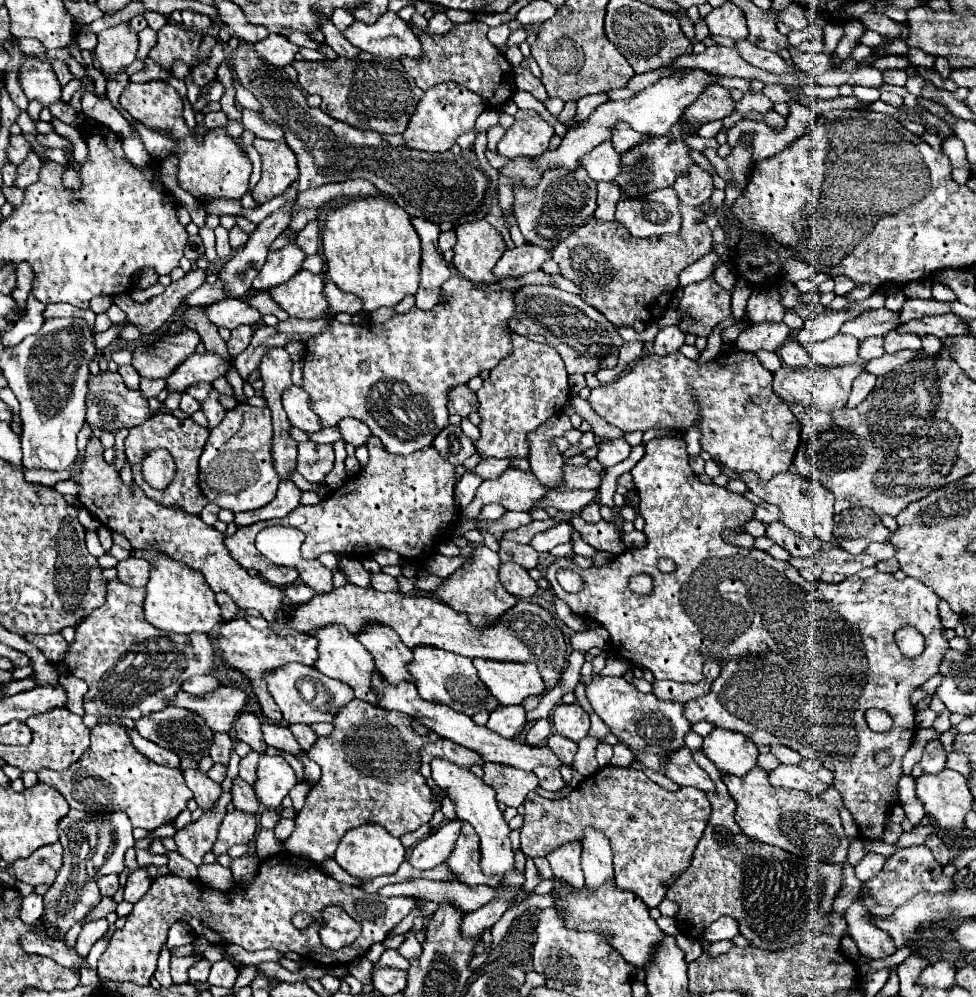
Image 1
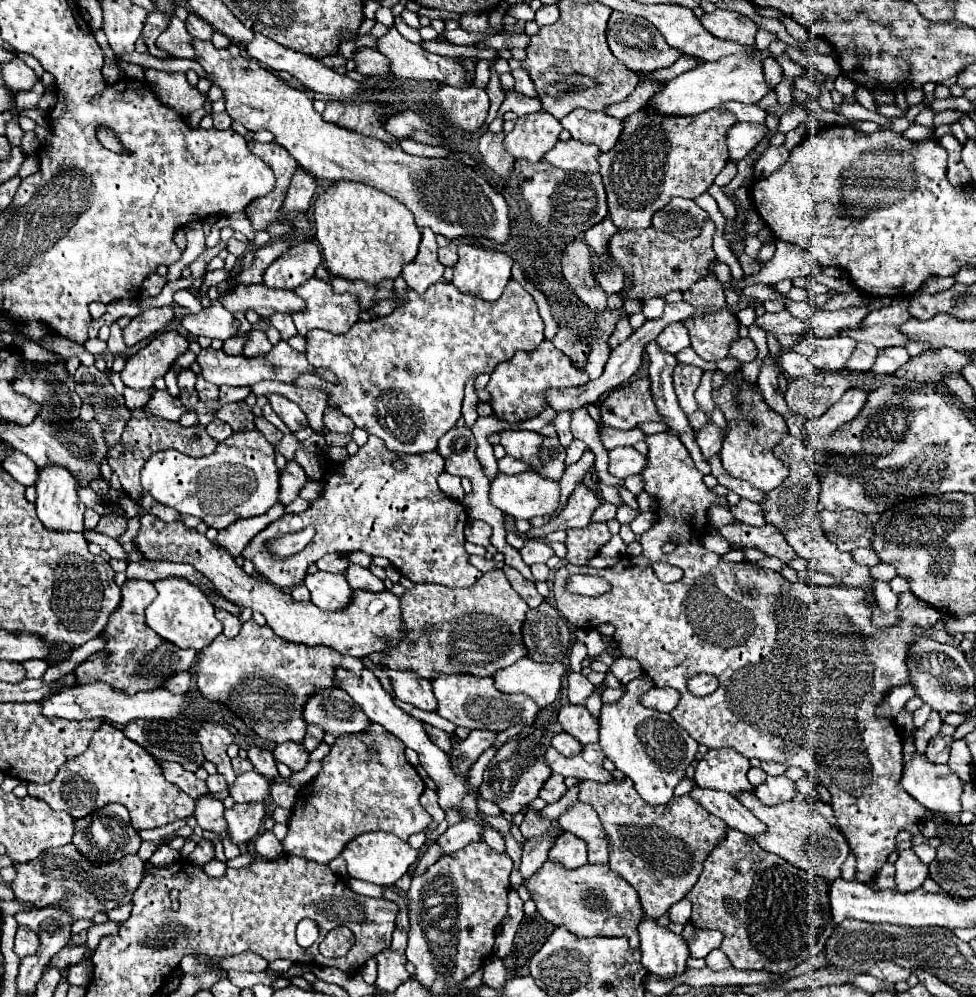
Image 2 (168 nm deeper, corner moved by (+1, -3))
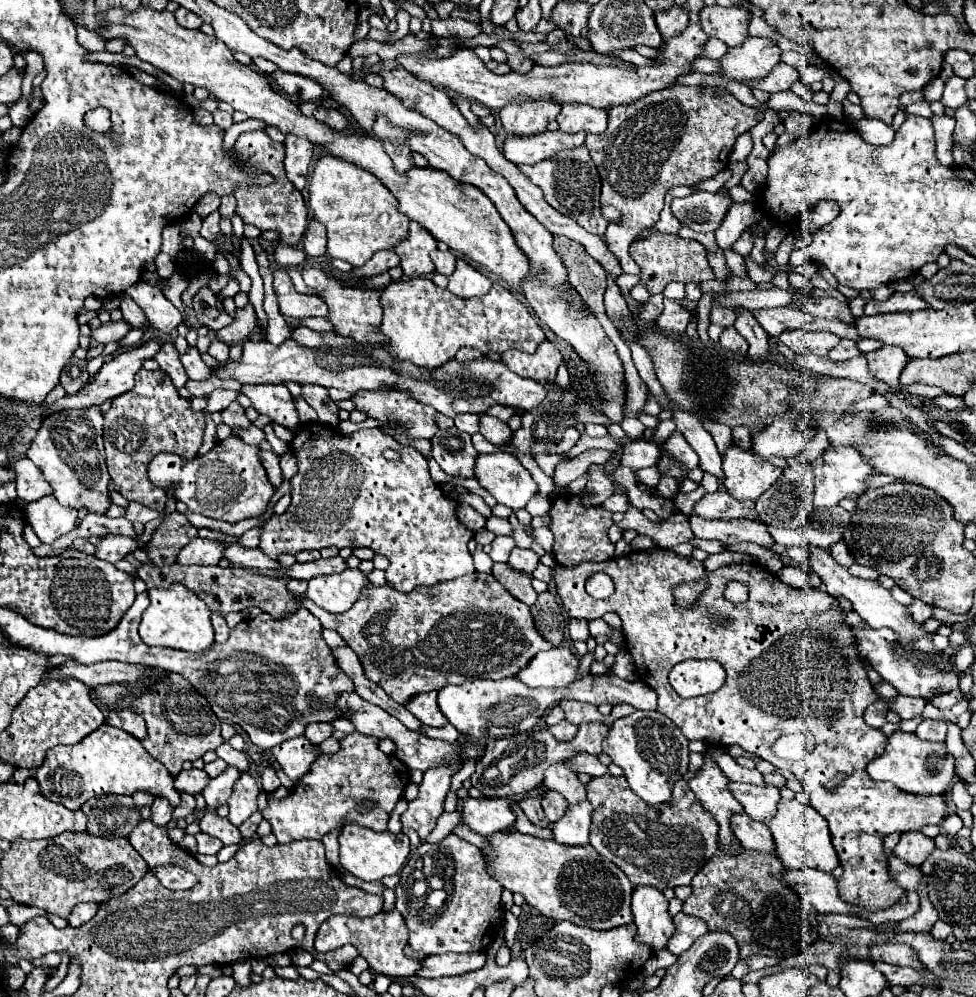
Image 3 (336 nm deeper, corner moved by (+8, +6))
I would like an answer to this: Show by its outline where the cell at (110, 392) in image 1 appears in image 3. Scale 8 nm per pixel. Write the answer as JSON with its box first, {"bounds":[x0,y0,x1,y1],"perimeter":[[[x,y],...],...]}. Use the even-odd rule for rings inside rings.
{"bounds":[61,358,89,394],"perimeter":[[[71,358],[71,362],[65,366],[61,374],[61,386],[65,388],[67,394],[75,394],[81,384],[89,382],[89,372],[87,372],[87,362],[79,358]]]}

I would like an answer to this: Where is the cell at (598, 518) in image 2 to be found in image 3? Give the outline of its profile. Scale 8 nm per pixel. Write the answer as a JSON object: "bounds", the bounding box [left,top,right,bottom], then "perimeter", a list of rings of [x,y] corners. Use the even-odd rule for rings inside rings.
{"bounds":[603,492,629,512],"perimeter":[[[619,492],[619,494],[613,494],[611,498],[607,498],[603,502],[603,508],[611,510],[611,512],[627,512],[629,508],[629,498],[625,492]]]}

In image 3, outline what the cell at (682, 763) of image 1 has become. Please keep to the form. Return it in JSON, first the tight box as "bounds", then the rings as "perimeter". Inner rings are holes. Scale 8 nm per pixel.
{"bounds":[731,814,775,854],"perimeter":[[[743,814],[739,818],[731,818],[731,826],[743,848],[775,854],[773,836],[763,822],[755,822],[753,818],[747,818],[747,814]]]}

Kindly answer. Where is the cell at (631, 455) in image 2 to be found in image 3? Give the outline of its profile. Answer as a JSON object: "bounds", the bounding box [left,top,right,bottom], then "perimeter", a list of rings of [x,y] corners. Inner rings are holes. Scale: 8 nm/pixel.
{"bounds":[621,440,663,470],"perimeter":[[[651,440],[629,442],[627,446],[621,448],[621,464],[631,468],[631,470],[641,470],[641,468],[657,466],[661,456],[663,456],[661,444],[655,444]]]}

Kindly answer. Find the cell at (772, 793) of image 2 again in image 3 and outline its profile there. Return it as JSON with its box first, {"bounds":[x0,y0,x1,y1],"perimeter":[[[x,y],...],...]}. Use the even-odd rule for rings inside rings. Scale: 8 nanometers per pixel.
{"bounds":[727,782,781,822],"perimeter":[[[731,782],[727,788],[729,788],[731,794],[735,794],[735,798],[739,798],[739,802],[745,808],[745,812],[753,820],[765,822],[765,820],[775,816],[777,804],[781,800],[777,786],[771,786],[771,784],[767,784],[767,786],[753,786],[753,784]]]}

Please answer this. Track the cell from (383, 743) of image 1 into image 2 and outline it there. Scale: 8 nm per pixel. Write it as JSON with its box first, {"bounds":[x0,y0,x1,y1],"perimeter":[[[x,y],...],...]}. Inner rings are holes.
{"bounds":[282,723,432,865],"perimeter":[[[368,723],[366,731],[358,735],[338,737],[330,753],[322,759],[320,773],[298,791],[296,805],[288,821],[288,835],[282,841],[284,851],[288,855],[304,857],[320,865],[326,865],[342,853],[346,843],[368,831],[386,831],[394,833],[400,839],[408,839],[410,835],[424,831],[432,823],[430,813],[418,801],[422,791],[424,781],[416,773],[416,769],[406,761],[404,743],[398,737],[390,735],[382,725]]]}

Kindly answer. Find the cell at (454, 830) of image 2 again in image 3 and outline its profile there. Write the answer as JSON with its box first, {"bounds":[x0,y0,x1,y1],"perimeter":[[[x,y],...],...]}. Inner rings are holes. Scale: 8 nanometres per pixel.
{"bounds":[463,796,517,836],"perimeter":[[[467,796],[463,800],[463,820],[477,834],[489,836],[497,830],[505,830],[505,828],[513,826],[517,822],[517,816],[513,814],[509,798],[475,800],[475,798]]]}

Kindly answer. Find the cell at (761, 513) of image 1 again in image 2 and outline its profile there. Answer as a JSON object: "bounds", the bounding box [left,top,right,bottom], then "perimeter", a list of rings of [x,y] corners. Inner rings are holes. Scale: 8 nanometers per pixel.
{"bounds":[732,499,766,525],"perimeter":[[[742,499],[738,505],[734,505],[734,507],[732,507],[732,515],[734,515],[738,521],[744,521],[744,523],[748,523],[748,525],[766,525],[762,505],[752,503],[752,501],[748,501],[748,499]]]}

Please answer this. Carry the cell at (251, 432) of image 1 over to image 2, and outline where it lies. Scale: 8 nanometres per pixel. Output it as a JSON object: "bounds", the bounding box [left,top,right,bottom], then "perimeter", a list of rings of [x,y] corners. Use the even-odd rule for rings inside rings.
{"bounds":[142,429,280,529],"perimeter":[[[258,429],[232,433],[206,457],[186,457],[180,451],[156,451],[142,467],[142,487],[162,505],[200,517],[208,527],[222,529],[230,523],[262,515],[278,501],[280,473],[274,465],[274,447]]]}

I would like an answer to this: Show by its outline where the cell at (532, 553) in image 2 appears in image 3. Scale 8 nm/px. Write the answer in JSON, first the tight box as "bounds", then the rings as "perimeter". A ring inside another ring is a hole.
{"bounds":[507,548,539,574],"perimeter":[[[515,548],[509,556],[509,562],[507,562],[513,570],[517,572],[523,572],[523,574],[533,574],[533,570],[537,568],[539,564],[539,556],[533,552],[533,550],[523,550],[523,548]]]}

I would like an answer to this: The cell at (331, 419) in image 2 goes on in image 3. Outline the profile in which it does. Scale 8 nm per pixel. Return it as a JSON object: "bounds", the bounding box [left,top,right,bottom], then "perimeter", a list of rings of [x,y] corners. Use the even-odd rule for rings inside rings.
{"bounds":[301,384,339,428],"perimeter":[[[301,384],[301,396],[317,412],[321,424],[325,424],[329,428],[337,428],[339,408],[329,398],[327,388],[321,388],[321,386],[315,386],[315,384]]]}

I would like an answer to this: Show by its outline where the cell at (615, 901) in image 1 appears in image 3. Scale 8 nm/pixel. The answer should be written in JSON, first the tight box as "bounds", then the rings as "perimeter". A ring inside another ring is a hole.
{"bounds":[483,830,633,930],"perimeter":[[[517,830],[493,832],[489,850],[483,850],[487,872],[507,890],[525,896],[527,904],[553,920],[567,920],[593,930],[609,930],[633,922],[629,878],[609,860],[603,860],[591,844],[565,846],[541,840]]]}

